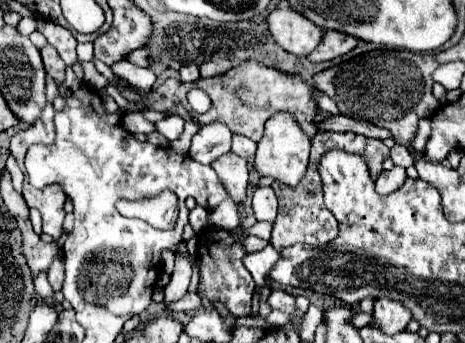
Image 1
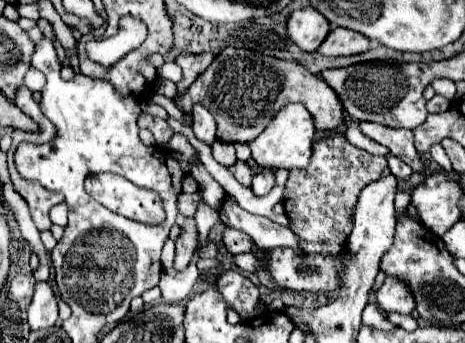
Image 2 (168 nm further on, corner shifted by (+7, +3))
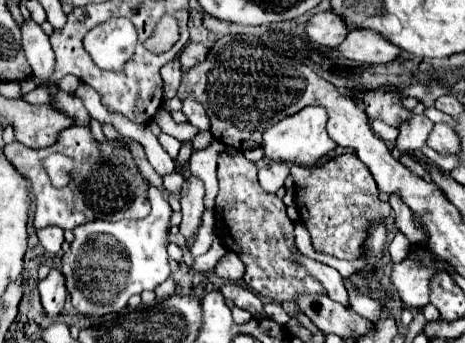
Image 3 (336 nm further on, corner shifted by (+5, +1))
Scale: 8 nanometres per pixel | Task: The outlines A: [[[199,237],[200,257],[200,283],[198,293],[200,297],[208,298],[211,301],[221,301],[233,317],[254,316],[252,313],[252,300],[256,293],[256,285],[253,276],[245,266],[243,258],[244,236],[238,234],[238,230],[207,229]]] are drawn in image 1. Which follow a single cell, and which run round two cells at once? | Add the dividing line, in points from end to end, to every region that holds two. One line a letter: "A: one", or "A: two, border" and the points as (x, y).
A: one

